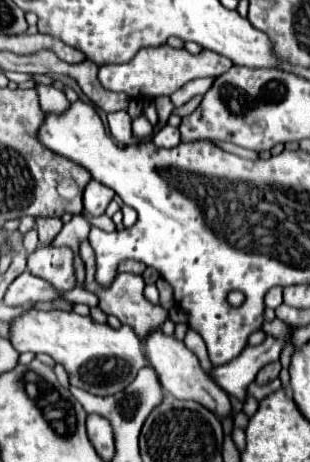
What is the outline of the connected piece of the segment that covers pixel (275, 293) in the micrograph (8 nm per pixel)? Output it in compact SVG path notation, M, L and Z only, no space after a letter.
M274 286L274 288L270 288L268 292L266 292L266 298L264 298L264 304L268 306L268 308L278 308L280 304L282 304L282 286Z

